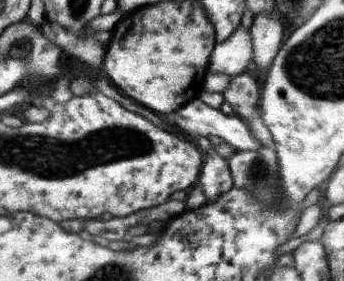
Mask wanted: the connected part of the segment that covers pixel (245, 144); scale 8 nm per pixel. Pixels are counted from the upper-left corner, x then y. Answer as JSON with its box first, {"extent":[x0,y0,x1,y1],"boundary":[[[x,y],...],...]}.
{"extent":[166,97,262,151],"boundary":[[[198,97],[166,116],[174,127],[189,138],[195,135],[217,135],[238,151],[255,151],[262,147],[251,133],[250,127],[239,117],[223,114],[220,109],[209,107]]]}

